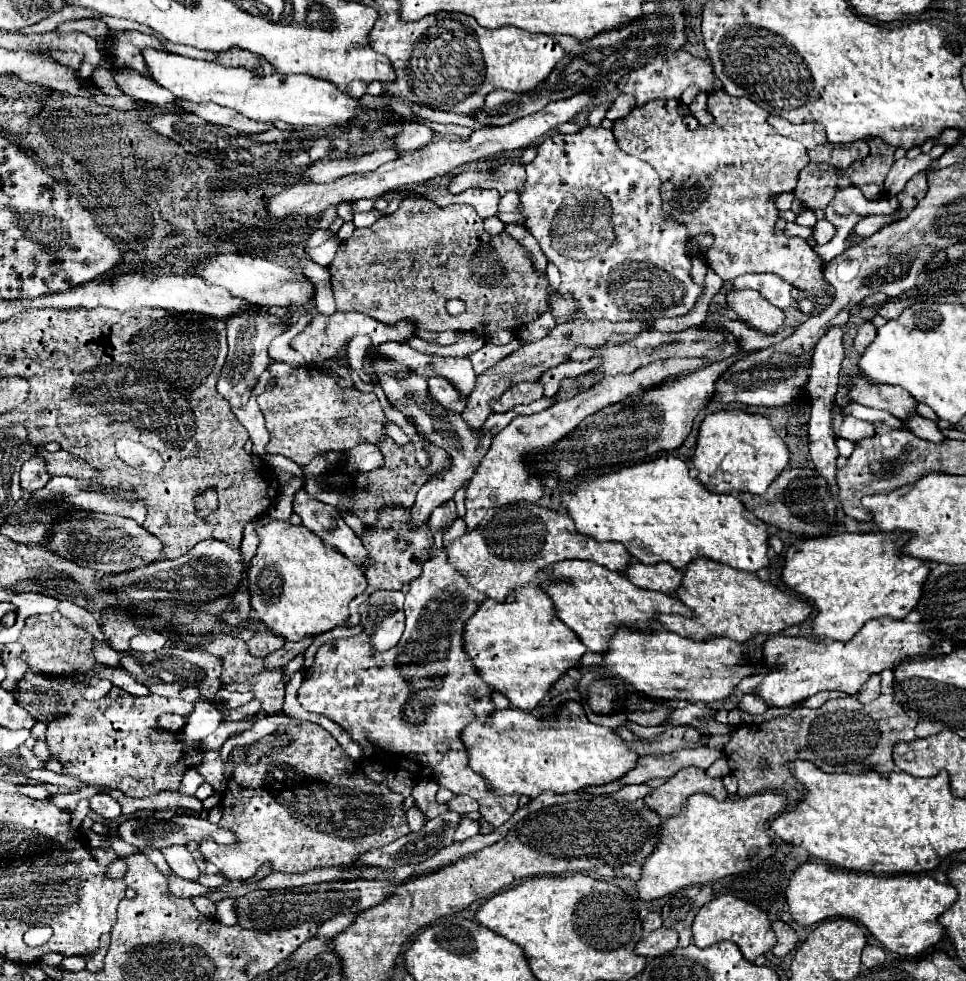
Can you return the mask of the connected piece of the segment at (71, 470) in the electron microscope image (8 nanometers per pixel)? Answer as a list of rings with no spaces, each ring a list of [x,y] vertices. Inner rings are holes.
[[[39,448],[37,458],[45,460],[47,472],[51,476],[75,476],[75,478],[93,478],[93,476],[97,476],[97,472],[89,464],[85,464],[83,460],[75,458],[73,454],[69,454],[65,450],[59,450],[59,452],[51,454],[51,452]]]

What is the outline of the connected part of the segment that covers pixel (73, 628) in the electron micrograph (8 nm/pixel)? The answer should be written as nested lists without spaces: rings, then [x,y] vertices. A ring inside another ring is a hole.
[[[63,617],[53,622],[39,620],[33,626],[25,626],[21,632],[21,638],[23,638],[23,660],[29,664],[33,672],[43,672],[43,674],[83,672],[87,674],[97,664],[95,658],[91,656],[93,636],[85,632],[81,626]]]

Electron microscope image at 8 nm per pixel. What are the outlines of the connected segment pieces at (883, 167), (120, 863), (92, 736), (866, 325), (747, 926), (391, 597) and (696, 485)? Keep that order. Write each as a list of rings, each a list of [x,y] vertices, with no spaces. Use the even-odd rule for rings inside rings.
[[[871,138],[869,140],[871,152],[865,160],[853,162],[845,172],[837,172],[837,174],[847,174],[851,178],[851,182],[855,186],[863,186],[863,184],[879,184],[883,186],[883,180],[895,160],[895,148],[885,144],[879,138]]]
[[[117,858],[113,860],[109,866],[107,866],[107,878],[109,880],[123,880],[125,878],[125,872],[127,872],[127,862],[123,858]]]
[[[117,686],[101,700],[79,700],[67,716],[51,720],[49,754],[63,770],[63,776],[77,778],[87,786],[111,786],[119,788],[131,798],[147,798],[165,790],[177,790],[183,772],[201,762],[201,746],[179,740],[175,734],[161,732],[157,728],[157,716],[173,712],[187,716],[193,706],[181,698],[167,698],[159,694],[133,696]]]
[[[871,320],[863,322],[863,324],[859,326],[857,336],[855,336],[855,342],[853,342],[855,350],[857,350],[857,352],[863,352],[863,348],[867,348],[867,344],[875,338],[875,332],[877,332],[877,330],[875,330],[875,326],[873,326]]]
[[[729,894],[711,900],[709,904],[705,904],[699,910],[699,914],[695,916],[695,922],[693,922],[693,938],[699,948],[707,948],[721,940],[735,942],[741,948],[745,960],[749,960],[749,962],[755,962],[757,956],[771,952],[777,942],[767,914],[763,910],[759,910],[757,906],[753,906],[745,900],[739,900],[735,896],[729,896]]]
[[[377,590],[359,608],[363,632],[379,652],[393,648],[403,634],[403,598],[403,592]]]
[[[665,454],[649,462],[633,464],[619,468],[617,472],[599,474],[599,476],[587,476],[581,480],[581,484],[575,490],[561,492],[561,504],[567,508],[571,520],[575,522],[577,532],[583,532],[599,542],[621,542],[631,556],[643,564],[657,564],[657,562],[669,562],[677,570],[685,568],[687,562],[705,556],[715,562],[755,572],[759,568],[769,566],[767,558],[767,524],[761,522],[757,516],[753,516],[747,510],[741,500],[733,494],[713,494],[709,492],[701,480],[689,476],[687,464],[673,456]]]

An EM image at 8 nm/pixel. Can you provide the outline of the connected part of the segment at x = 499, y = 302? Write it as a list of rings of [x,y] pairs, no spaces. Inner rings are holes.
[[[405,198],[397,212],[393,212],[391,216],[383,216],[379,218],[373,226],[369,228],[357,228],[353,232],[353,236],[347,240],[347,242],[341,242],[339,246],[339,252],[335,254],[335,260],[331,262],[329,266],[329,274],[331,274],[331,288],[333,288],[333,298],[335,298],[335,304],[337,304],[337,310],[339,312],[361,312],[361,314],[367,314],[375,320],[383,320],[385,324],[391,324],[393,320],[415,320],[419,324],[419,328],[423,330],[469,330],[469,332],[475,332],[479,336],[489,336],[493,332],[499,332],[499,330],[505,330],[505,328],[519,328],[519,326],[525,326],[529,322],[533,322],[537,316],[541,316],[545,310],[547,310],[547,278],[535,274],[531,270],[531,260],[529,260],[529,254],[511,238],[507,236],[505,232],[499,234],[499,236],[489,236],[485,230],[483,230],[483,220],[481,216],[477,214],[477,210],[469,204],[451,204],[451,206],[437,206],[433,204],[431,200],[421,200],[421,198]],[[449,298],[461,298],[467,308],[463,314],[459,316],[451,316],[447,310],[445,310],[445,302]]]

